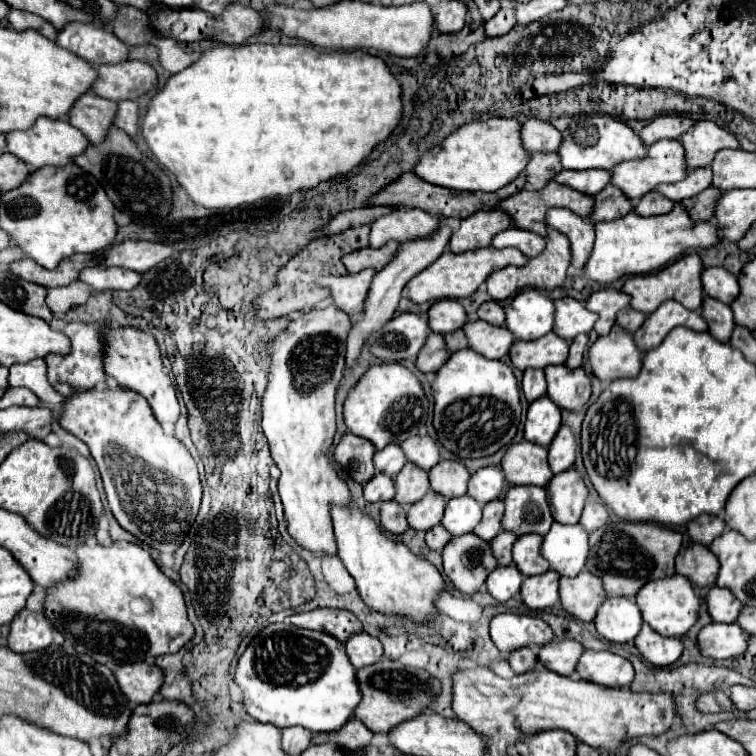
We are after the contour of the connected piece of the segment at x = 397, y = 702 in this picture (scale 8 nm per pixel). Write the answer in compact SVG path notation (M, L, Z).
M387 658L357 670L357 680L363 700L355 708L355 718L359 718L371 732L383 732L383 734L391 732L401 722L423 714L441 694L441 682L437 678L429 676L425 670L407 668L397 660L387 660Z

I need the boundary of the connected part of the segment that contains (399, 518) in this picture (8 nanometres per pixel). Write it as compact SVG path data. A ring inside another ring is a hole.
M395 500L383 502L379 516L381 516L381 526L391 534L403 534L409 528L405 508L395 504Z

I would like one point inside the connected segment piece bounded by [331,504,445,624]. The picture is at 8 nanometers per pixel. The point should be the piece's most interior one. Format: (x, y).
(391, 579)

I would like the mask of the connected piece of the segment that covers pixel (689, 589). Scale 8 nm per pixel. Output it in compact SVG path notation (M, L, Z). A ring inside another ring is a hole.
M671 576L663 580L651 580L651 584L645 584L637 592L637 606L641 610L643 620L661 636L677 636L681 638L697 620L697 610L701 606L701 600L697 598L693 584L685 576Z

